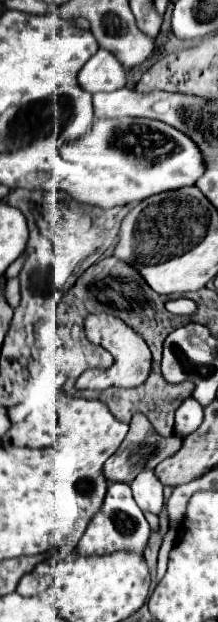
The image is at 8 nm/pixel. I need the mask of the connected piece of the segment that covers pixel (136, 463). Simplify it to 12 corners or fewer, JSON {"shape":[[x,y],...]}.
{"shape":[[145,415],[109,457],[107,481],[131,483],[175,455],[183,437],[161,437]]}

